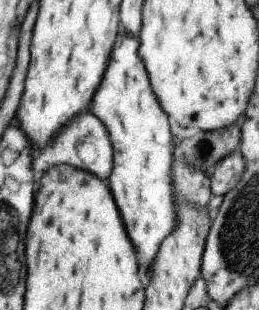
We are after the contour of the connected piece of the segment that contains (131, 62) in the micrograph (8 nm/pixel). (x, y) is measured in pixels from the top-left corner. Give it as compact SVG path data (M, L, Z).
M120 29L116 40L114 41L113 49L111 50L110 58L105 68L105 73L99 82L99 87L97 87L95 95L93 95L93 101L91 101L91 113L93 113L93 115L97 115L97 117L101 119L101 121L105 124L105 127L108 129L108 134L111 138L112 148L114 151L114 162L111 170L111 177L109 177L109 189L111 189L111 193L113 193L113 197L115 197L115 203L117 203L117 207L119 207L119 213L121 213L121 217L123 217L123 221L125 221L125 227L130 240L136 247L136 251L139 255L141 274L144 275L145 273L148 273L148 267L156 258L157 250L159 249L161 242L173 231L176 224L176 211L172 190L172 161L173 156L175 155L175 145L177 145L177 143L175 143L175 137L171 134L171 130L169 128L169 122L167 120L168 115L165 113L165 110L161 107L161 105L159 105L156 95L153 93L152 87L150 86L150 79L146 67L143 65L143 60L139 57L138 47L138 37L131 34L124 34Z

